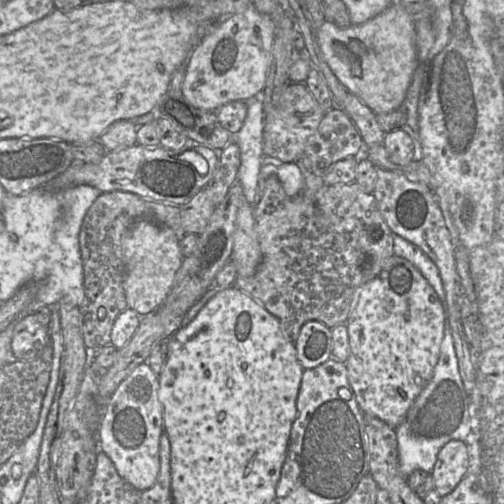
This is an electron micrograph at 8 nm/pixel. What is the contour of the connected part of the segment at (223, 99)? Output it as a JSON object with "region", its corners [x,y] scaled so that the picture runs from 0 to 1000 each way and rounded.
{"region":[[[494,12],[484,24],[433,44],[381,101],[367,129],[363,192],[387,214],[429,222],[462,200],[504,198],[528,161],[546,50],[532,30]]]}

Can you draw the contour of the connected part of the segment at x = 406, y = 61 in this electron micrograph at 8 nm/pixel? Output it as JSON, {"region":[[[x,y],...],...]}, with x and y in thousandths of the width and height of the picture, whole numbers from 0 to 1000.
{"region":[[[792,6],[712,50],[673,54],[643,42],[629,60],[629,83],[641,115],[671,161],[706,188],[746,228],[792,216],[827,135],[823,42]]]}

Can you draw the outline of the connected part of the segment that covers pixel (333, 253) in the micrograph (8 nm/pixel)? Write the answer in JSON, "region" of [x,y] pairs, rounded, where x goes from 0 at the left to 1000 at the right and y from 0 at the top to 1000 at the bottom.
{"region":[[[536,347],[526,359],[522,387],[510,407],[502,411],[504,456],[510,466],[516,494],[520,500],[520,520],[512,528],[508,542],[498,550],[470,546],[464,567],[490,581],[512,597],[530,617],[544,625],[556,639],[560,661],[565,671],[585,681],[599,645],[617,635],[639,639],[651,651],[673,643],[685,643],[694,617],[700,609],[708,579],[726,560],[744,552],[766,518],[782,506],[780,500],[780,462],[758,433],[748,409],[748,401],[738,381],[724,379],[712,365],[685,363],[667,367],[643,367],[625,387],[623,395],[609,395],[595,383],[581,391],[571,391],[548,347]]]}

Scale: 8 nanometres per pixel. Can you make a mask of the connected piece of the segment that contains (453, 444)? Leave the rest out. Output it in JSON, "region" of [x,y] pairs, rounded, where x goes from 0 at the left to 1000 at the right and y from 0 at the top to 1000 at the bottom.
{"region":[[[915,873],[887,877],[869,897],[853,938],[861,972],[873,986],[895,978],[929,937],[931,905],[925,881]]]}

